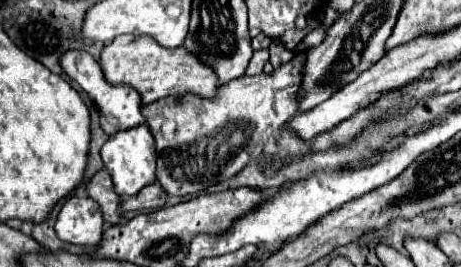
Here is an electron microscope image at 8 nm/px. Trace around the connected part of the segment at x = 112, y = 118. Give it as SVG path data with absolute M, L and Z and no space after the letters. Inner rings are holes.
M69 50L69 52L65 52L65 54L61 56L59 62L61 62L63 72L65 72L71 80L75 80L75 82L87 92L87 96L95 102L97 110L101 112L99 118L101 118L101 128L103 128L105 134L111 136L111 134L115 134L117 130L129 130L129 128L133 128L133 126L137 126L137 124L143 122L143 116L141 116L141 98L139 98L137 90L131 88L131 86L125 86L125 84L121 84L121 86L111 86L111 84L107 84L107 82L103 80L101 66L97 64L97 60L95 60L89 52Z

